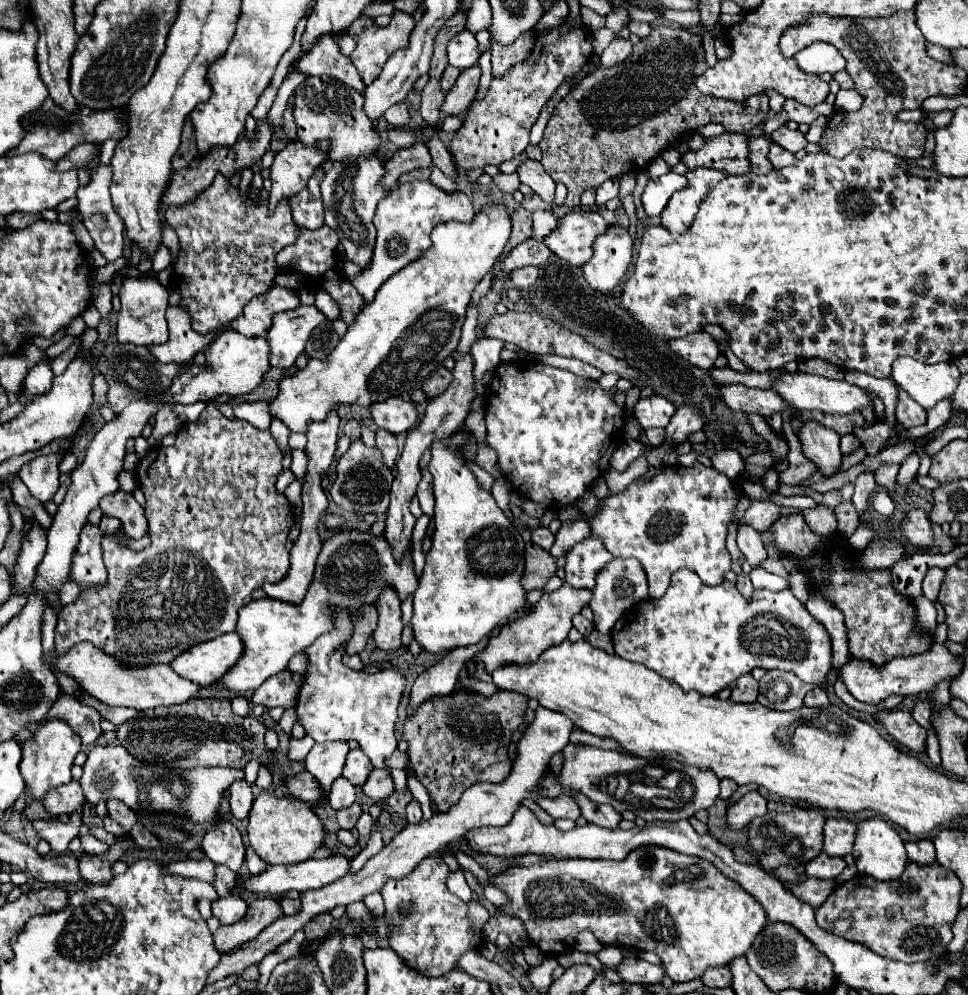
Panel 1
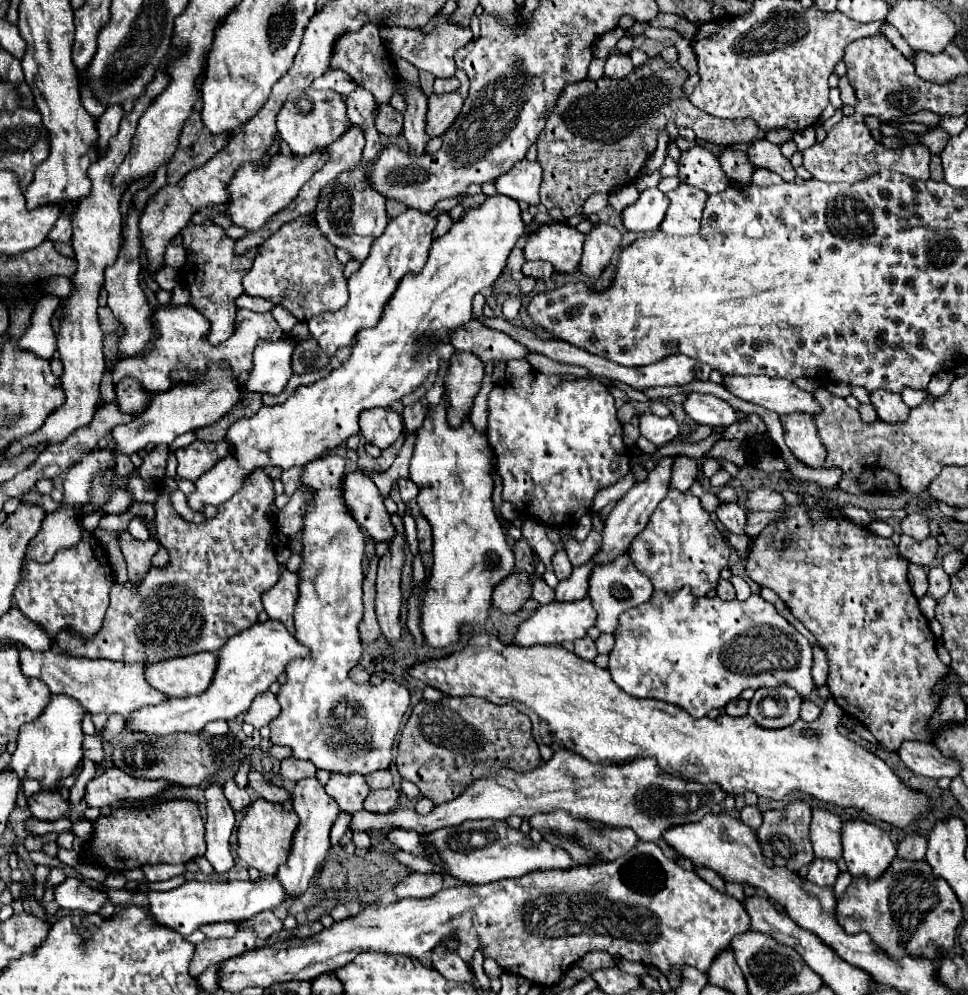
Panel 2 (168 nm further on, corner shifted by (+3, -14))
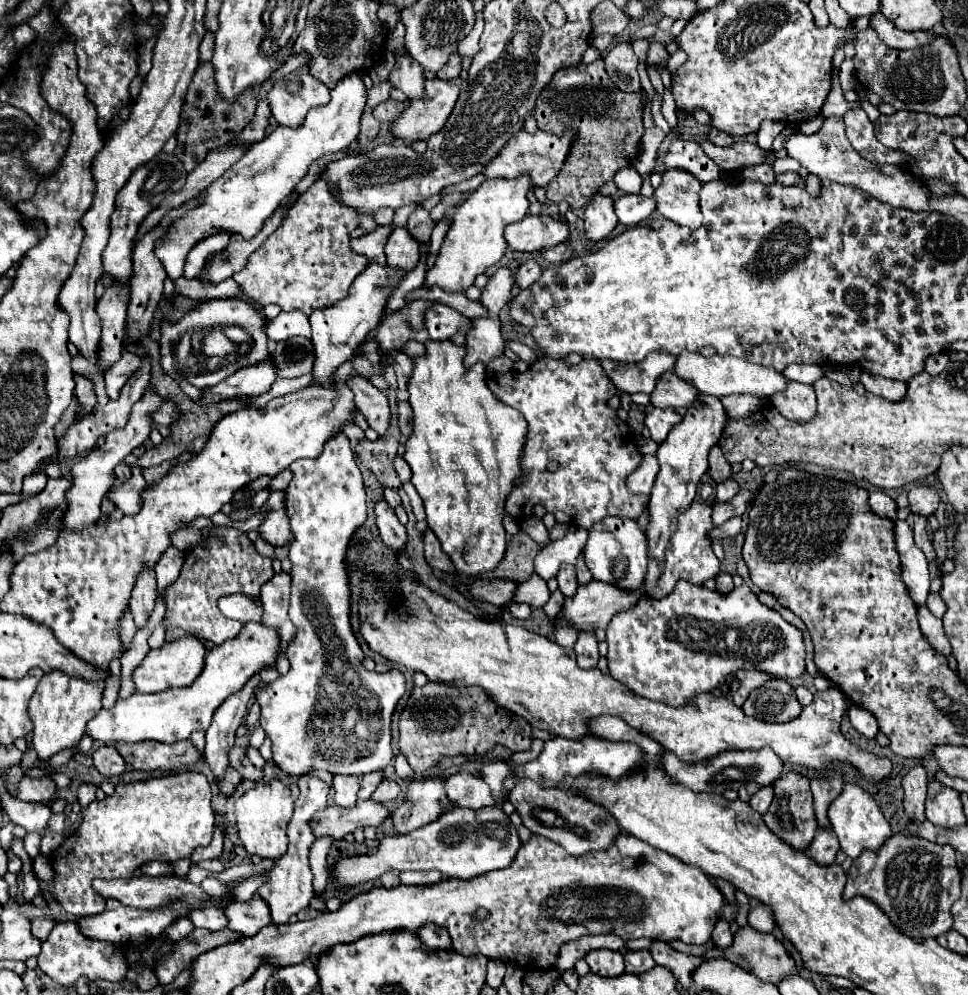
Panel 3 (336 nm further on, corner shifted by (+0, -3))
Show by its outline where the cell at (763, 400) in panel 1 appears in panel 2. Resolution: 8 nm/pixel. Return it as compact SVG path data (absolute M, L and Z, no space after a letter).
M692 392L684 402L684 410L698 424L708 424L712 428L724 428L736 422L736 410L726 400L712 394Z

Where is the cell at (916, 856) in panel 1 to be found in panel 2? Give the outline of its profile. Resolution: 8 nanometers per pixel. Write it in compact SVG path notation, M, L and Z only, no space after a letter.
M906 834L906 838L898 846L898 858L924 860L926 858L926 838L918 834Z

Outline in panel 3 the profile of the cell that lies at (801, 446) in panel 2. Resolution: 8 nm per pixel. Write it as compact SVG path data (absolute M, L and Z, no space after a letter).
M787 381L787 389L771 395L771 403L791 421L809 421L817 409L813 385L799 381Z

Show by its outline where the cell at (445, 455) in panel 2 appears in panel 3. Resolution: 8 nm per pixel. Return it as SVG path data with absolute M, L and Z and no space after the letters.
M427 341L425 355L413 357L413 373L409 377L409 405L413 409L413 433L405 443L403 459L409 463L417 493L423 499L429 529L437 535L441 549L451 557L459 573L477 575L491 571L505 553L505 501L517 479L523 479L521 455L527 439L527 421L513 407L497 401L487 387L487 371L479 361L469 369L463 365L467 349L447 341Z

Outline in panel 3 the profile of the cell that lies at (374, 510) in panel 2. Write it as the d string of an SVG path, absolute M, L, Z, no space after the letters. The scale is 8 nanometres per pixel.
M381 499L379 505L375 505L375 515L377 515L377 527L383 543L395 553L403 551L407 545L407 531L395 517L393 509L385 503L385 499Z

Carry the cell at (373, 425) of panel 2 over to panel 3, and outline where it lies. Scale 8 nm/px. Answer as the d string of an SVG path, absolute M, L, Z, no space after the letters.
M361 375L349 377L347 387L355 395L357 411L361 411L365 415L371 429L375 429L379 435L383 435L389 427L389 417L391 417L387 395L383 391L379 391L377 387L373 387L369 383L369 379L365 379Z

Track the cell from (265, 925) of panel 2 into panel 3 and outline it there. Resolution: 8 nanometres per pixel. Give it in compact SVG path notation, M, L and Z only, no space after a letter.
M255 897L247 903L231 903L223 911L229 919L229 929L241 935L255 935L261 927L271 923L269 905L261 897Z

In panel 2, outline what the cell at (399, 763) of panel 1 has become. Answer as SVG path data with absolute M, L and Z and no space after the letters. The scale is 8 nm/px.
M378 770L378 772L372 772L366 776L366 782L372 790L376 788L390 788L392 786L392 774L390 770Z

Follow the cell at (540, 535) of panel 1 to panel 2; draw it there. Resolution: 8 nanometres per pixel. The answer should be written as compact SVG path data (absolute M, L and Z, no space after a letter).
M564 550L554 552L554 556L552 556L552 568L554 568L554 574L558 576L558 580L564 580L564 578L570 576L572 564L570 564L570 560L568 560L568 556L566 556Z

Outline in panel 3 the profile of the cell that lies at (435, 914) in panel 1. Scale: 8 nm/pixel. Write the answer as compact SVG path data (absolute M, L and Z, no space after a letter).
M403 871L399 879L403 885L429 885L429 883L441 881L441 873L439 871Z

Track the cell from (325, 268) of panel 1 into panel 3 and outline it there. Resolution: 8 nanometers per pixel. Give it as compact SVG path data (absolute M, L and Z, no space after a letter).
M317 179L299 195L279 229L249 257L245 269L233 273L233 279L241 287L243 297L259 307L275 303L283 311L299 309L307 315L315 309L327 309L349 295L355 277L371 263L349 247L349 235L357 227L359 215L355 209L339 205L325 181Z

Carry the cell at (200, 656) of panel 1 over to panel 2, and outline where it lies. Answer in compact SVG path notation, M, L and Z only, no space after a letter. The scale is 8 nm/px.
M200 652L184 658L162 660L146 668L146 680L160 692L176 696L202 694L214 680L218 656Z

